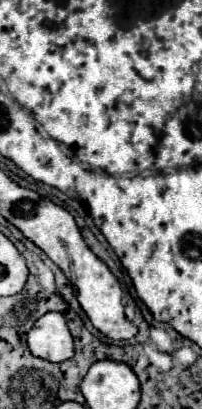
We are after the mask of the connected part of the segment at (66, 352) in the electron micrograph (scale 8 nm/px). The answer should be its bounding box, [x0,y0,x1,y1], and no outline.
[27,312,73,362]

